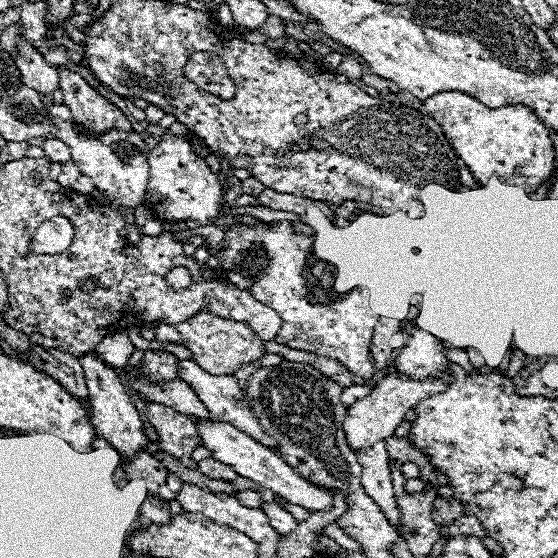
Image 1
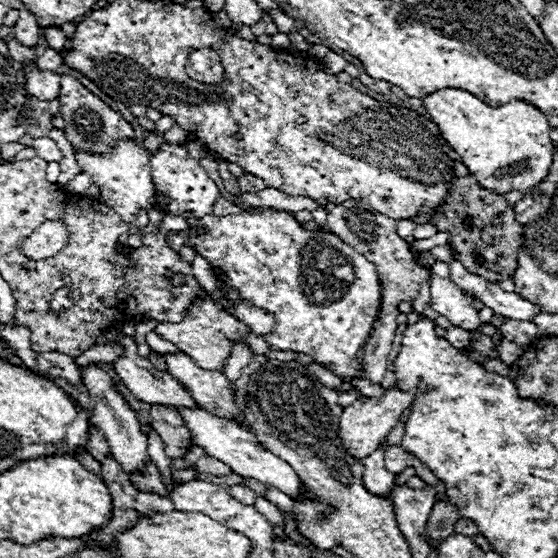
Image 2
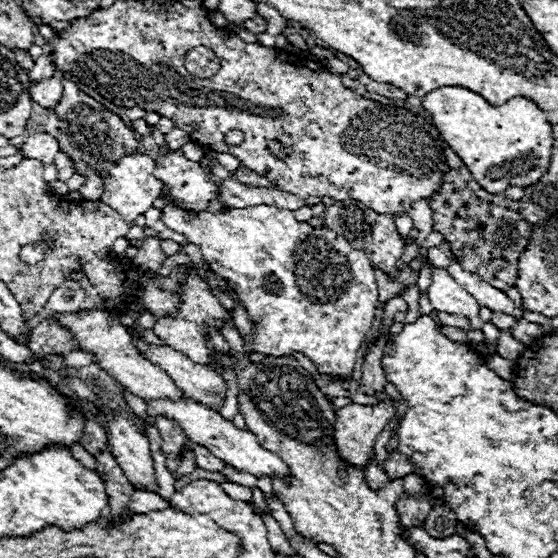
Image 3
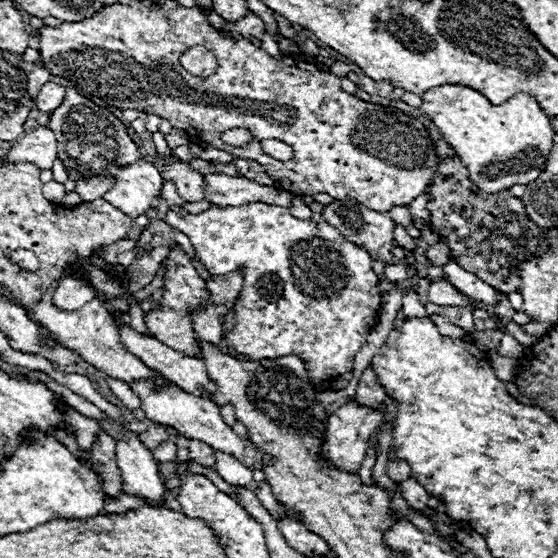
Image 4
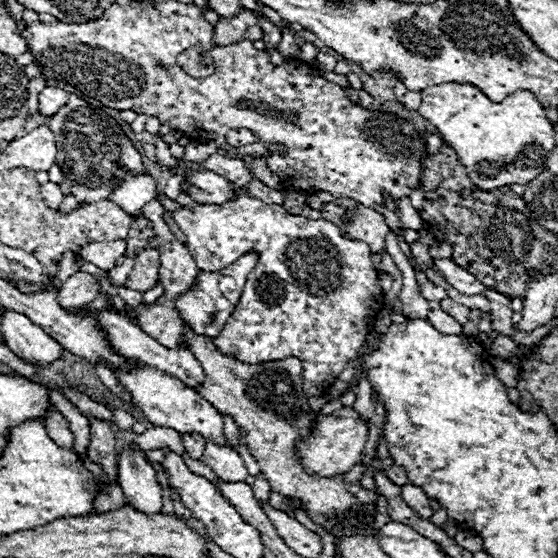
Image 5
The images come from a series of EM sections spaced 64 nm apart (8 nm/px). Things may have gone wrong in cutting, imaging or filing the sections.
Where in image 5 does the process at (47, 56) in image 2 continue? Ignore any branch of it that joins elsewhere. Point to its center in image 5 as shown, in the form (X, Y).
(35, 85)

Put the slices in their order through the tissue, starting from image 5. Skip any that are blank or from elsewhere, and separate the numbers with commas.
5, 4, 3, 2, 1

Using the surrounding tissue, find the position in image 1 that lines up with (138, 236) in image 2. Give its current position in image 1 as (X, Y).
(138, 236)

